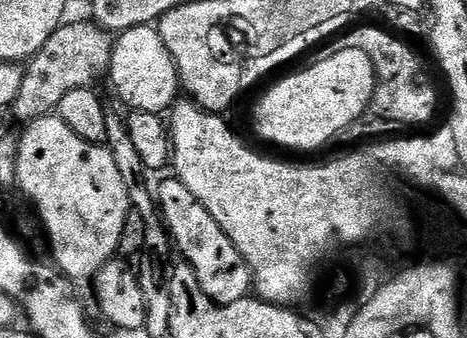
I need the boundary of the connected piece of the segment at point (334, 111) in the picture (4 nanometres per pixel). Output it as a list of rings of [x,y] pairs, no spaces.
[[[340,48],[332,56],[279,80],[259,100],[255,124],[267,140],[283,148],[311,152],[334,141],[345,126],[361,118],[375,93],[375,71],[369,54],[356,48]]]

